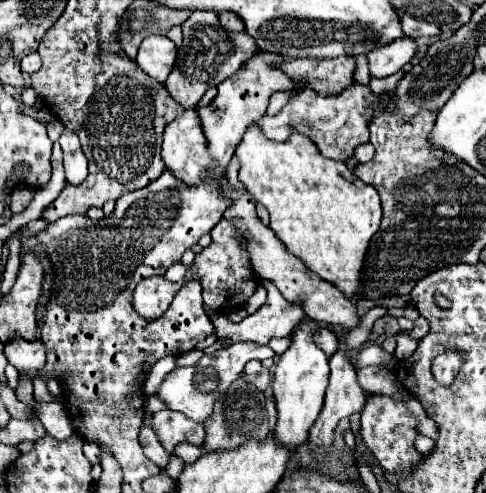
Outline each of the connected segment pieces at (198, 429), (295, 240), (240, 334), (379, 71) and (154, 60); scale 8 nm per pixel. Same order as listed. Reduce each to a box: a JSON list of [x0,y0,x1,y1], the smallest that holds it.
[[145,409,205,453],[235,125,381,299],[211,281,305,345],[367,37,417,77],[137,35,177,83]]

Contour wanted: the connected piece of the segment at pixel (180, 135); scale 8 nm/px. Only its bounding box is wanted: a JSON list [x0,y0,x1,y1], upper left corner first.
[161,109,211,185]

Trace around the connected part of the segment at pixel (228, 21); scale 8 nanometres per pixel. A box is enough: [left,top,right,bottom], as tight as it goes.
[219,13,245,31]

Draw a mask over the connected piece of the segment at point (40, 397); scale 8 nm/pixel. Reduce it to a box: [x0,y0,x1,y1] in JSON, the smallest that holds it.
[33,377,59,401]

